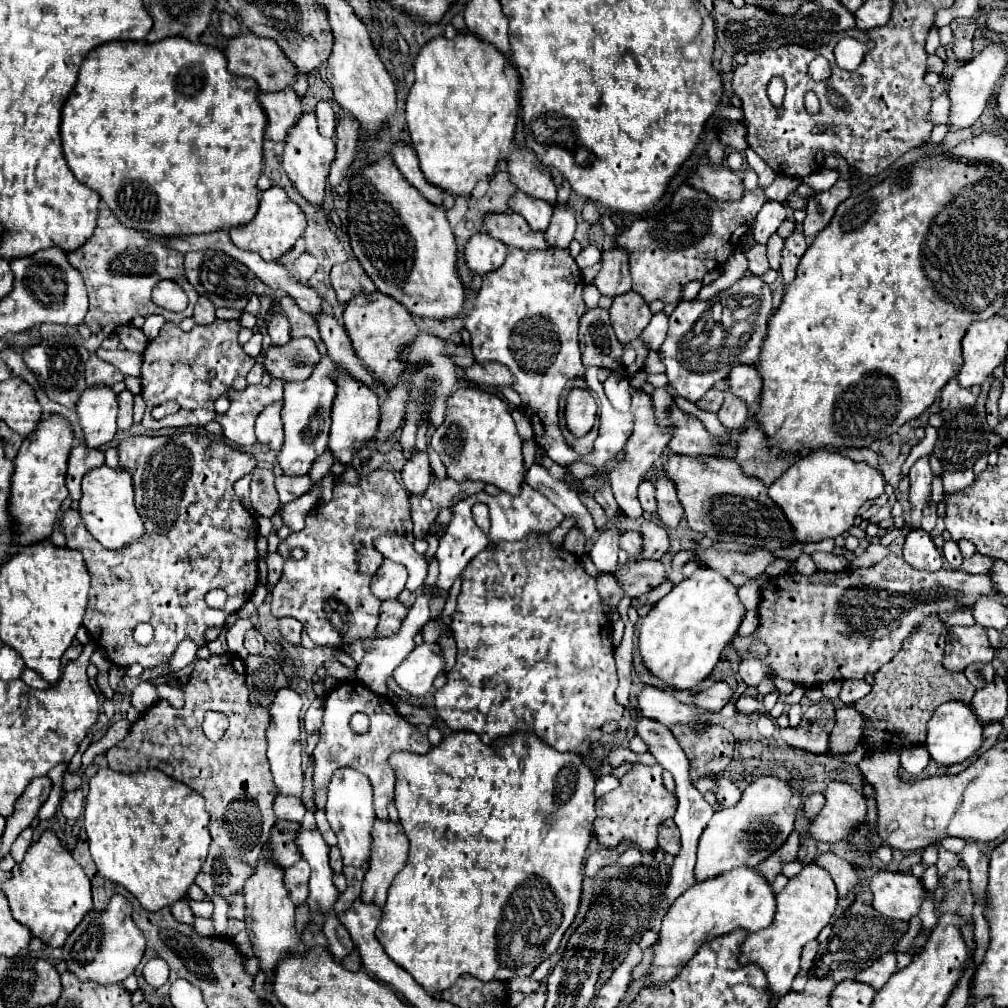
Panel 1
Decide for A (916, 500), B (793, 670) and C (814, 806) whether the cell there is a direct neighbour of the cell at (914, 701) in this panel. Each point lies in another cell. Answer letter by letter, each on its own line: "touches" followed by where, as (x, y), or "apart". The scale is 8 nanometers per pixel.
A: apart
B: touches (904, 641)
C: apart

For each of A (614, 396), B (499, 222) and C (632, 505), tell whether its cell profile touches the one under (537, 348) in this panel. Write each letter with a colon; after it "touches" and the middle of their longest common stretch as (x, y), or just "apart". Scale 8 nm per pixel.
A: touches (612, 405)
B: touches (525, 249)
C: touches (631, 429)

